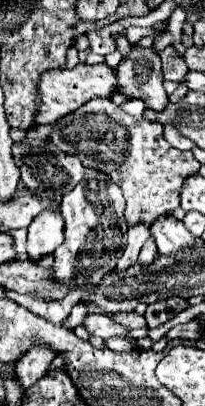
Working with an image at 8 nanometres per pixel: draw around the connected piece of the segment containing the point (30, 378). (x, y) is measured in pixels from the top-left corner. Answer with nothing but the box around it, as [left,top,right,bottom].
[16,345,56,389]

